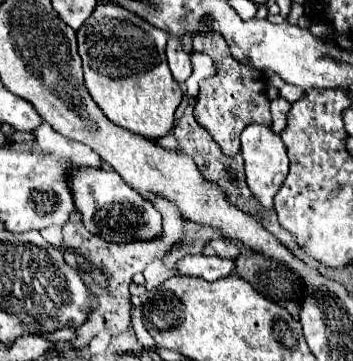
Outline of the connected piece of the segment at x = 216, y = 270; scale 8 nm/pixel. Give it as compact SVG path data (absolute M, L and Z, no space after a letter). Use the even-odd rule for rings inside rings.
M189 254L177 262L179 276L197 276L207 282L229 276L233 272L233 268L235 268L233 260L225 260L219 256L207 258L203 254Z

